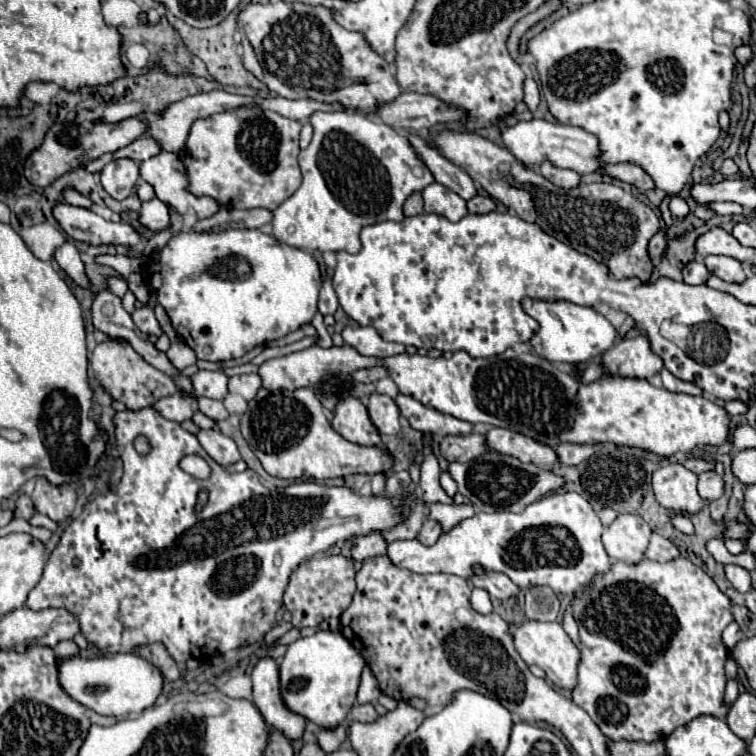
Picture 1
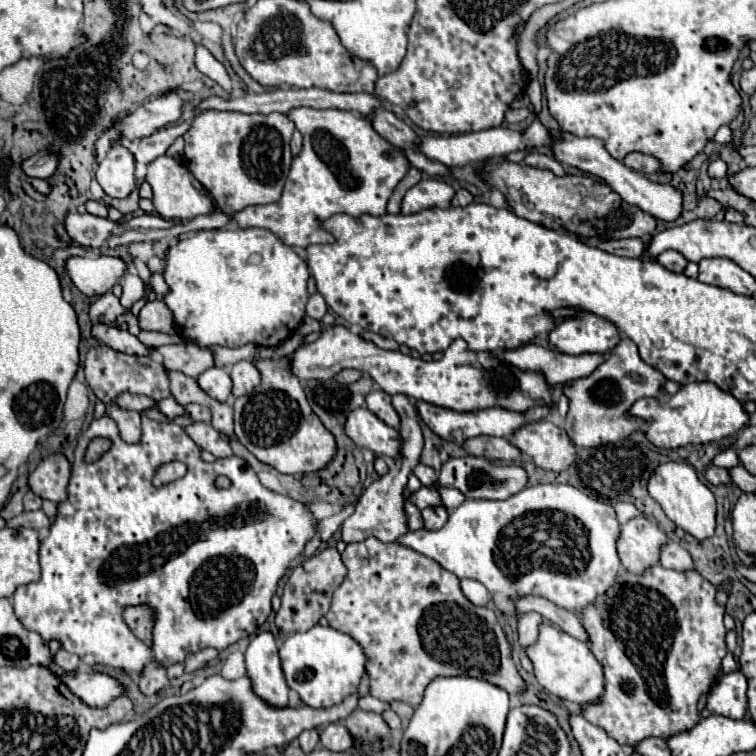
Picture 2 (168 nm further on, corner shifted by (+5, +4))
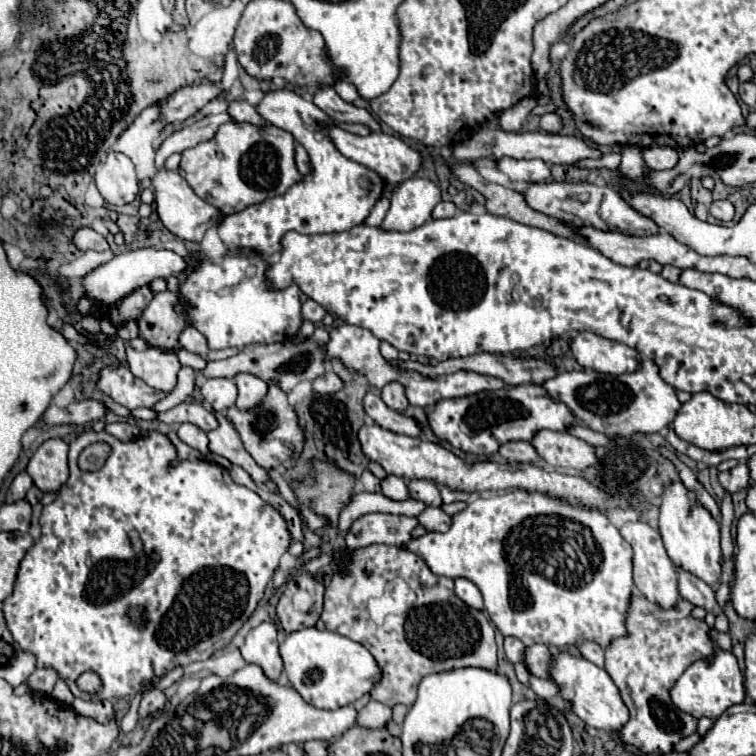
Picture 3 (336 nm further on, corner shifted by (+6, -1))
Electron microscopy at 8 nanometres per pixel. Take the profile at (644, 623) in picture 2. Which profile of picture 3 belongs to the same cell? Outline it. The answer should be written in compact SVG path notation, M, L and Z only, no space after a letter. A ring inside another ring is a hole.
M633 594L633 596L631 596L631 602L629 602L629 608L627 608L627 622L625 622L627 636L611 640L611 644L605 648L605 670L607 670L607 674L611 676L611 680L615 682L615 686L619 688L619 694L621 694L623 704L629 708L629 720L617 730L617 738L619 738L623 744L627 744L627 746L637 748L637 750L643 752L643 754L667 754L667 752L673 750L673 746L675 746L679 740L691 736L691 734L697 730L697 720L691 718L691 714L683 714L681 710L675 710L675 704L673 704L671 698L669 698L669 692L671 692L671 686L675 684L675 678L679 678L679 674L683 674L683 670L687 670L687 666L691 666L691 662L697 662L699 658L707 658L707 654L715 654L715 650L717 650L717 646L715 646L715 642L713 642L713 638L711 638L711 630L713 630L713 628L707 626L705 620L693 618L693 616L691 616L693 608L695 608L695 606L691 606L691 602L687 602L685 598L679 598L673 608L667 608L667 610L665 610L665 608L661 608L657 602L651 602L651 600L643 598L643 594Z

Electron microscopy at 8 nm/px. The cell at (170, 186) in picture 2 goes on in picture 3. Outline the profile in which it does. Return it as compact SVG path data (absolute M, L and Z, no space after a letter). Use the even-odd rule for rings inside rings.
M165 168L157 170L155 176L153 176L153 180L151 180L151 184L153 184L153 188L155 188L157 214L159 214L161 222L163 222L175 236L179 236L179 238L183 238L183 240L199 242L209 228L217 226L217 224L223 220L223 214L221 214L215 206L203 202L203 200L191 190L191 186L187 184L187 180L185 180L177 170L165 170Z

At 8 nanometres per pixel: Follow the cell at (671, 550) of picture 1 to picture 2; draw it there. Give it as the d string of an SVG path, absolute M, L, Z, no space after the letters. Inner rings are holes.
M668 541L668 545L662 549L660 563L662 563L662 567L674 569L680 573L694 569L694 561L692 561L690 553L684 547L680 547L676 541Z

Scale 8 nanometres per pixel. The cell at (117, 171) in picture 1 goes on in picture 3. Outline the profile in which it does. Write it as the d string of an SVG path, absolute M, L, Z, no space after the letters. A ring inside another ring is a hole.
M121 152L107 154L107 160L95 172L95 182L97 182L101 196L109 204L115 204L115 206L129 204L139 194L135 166L131 158Z

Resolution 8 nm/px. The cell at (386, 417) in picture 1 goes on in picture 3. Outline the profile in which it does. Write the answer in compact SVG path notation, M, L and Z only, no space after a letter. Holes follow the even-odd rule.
M369 392L363 400L365 412L375 420L375 424L383 426L385 430L391 430L395 434L407 434L407 436L421 436L421 430L417 426L415 420L407 418L405 414L399 414L395 410L391 410L381 396L377 396L375 392Z

